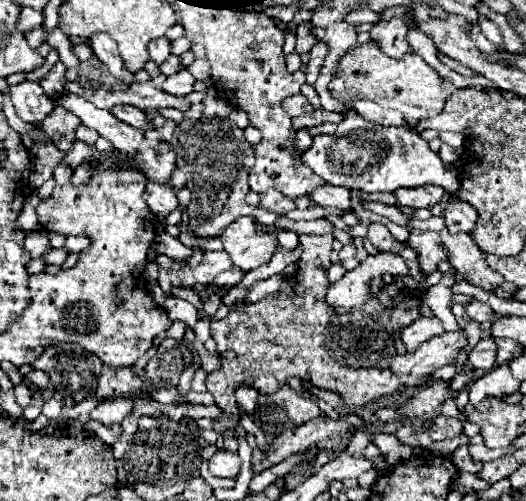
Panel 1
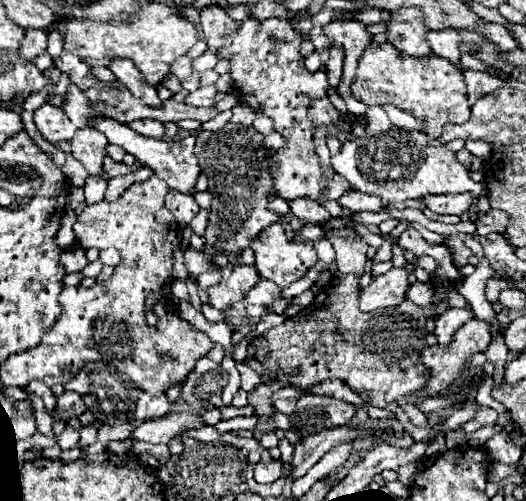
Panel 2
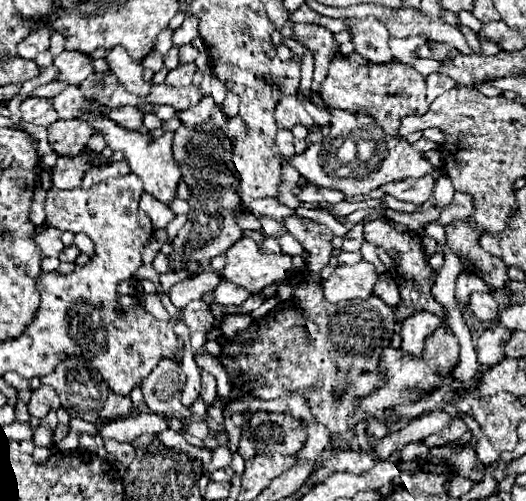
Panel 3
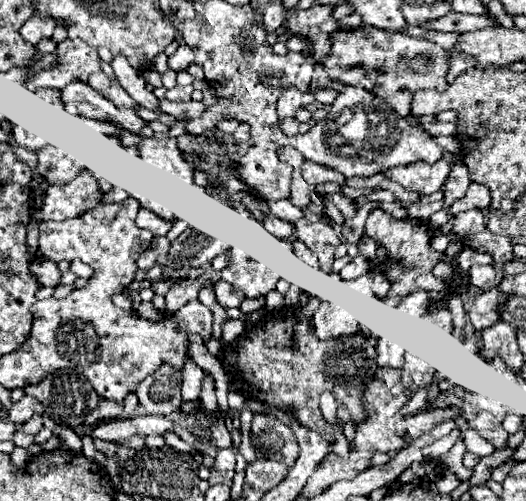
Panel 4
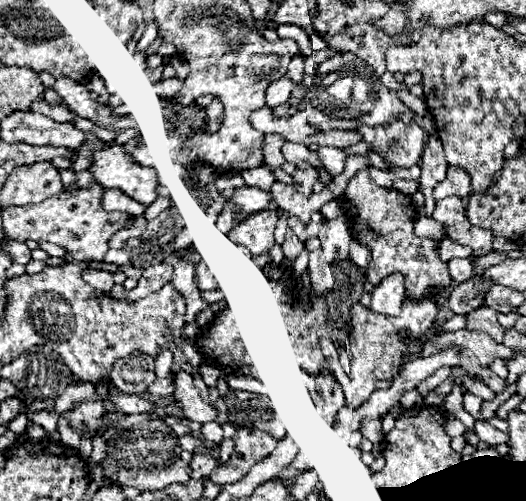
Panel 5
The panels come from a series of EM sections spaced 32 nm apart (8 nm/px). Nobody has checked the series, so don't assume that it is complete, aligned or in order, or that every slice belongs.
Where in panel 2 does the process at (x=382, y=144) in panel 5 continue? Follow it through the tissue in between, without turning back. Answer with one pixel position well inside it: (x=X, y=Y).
(x=456, y=205)

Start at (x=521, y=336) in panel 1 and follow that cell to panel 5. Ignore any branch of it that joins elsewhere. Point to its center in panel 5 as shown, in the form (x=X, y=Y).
(x=515, y=272)

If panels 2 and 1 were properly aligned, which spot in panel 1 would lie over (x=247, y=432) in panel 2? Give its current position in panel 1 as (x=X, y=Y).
(x=205, y=421)

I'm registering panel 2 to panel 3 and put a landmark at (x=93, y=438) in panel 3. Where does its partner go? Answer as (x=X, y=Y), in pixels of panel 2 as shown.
(x=123, y=442)

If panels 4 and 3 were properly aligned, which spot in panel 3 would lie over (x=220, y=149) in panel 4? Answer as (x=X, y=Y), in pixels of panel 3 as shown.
(x=211, y=155)

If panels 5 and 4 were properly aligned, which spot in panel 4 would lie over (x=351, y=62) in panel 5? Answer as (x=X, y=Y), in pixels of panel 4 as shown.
(x=365, y=102)

